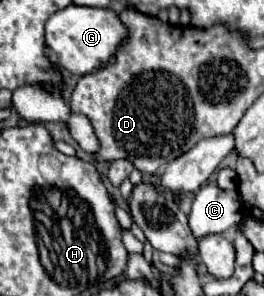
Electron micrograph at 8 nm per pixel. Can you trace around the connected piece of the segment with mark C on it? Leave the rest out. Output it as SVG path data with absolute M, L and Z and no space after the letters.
M205 184L193 200L189 228L195 240L207 234L223 234L241 220L243 204L237 190L221 190L215 184Z

